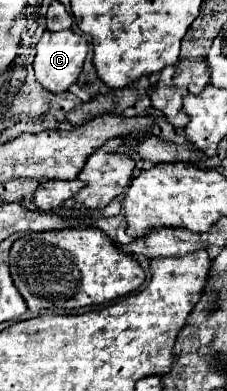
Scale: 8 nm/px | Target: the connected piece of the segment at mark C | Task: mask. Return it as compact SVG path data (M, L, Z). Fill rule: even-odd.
M73 30L45 32L41 36L41 40L37 42L37 54L35 54L35 62L33 62L35 80L53 94L65 92L71 84L77 82L81 68L83 68L83 60L87 56L87 50L89 50L87 40L79 34L75 34Z

